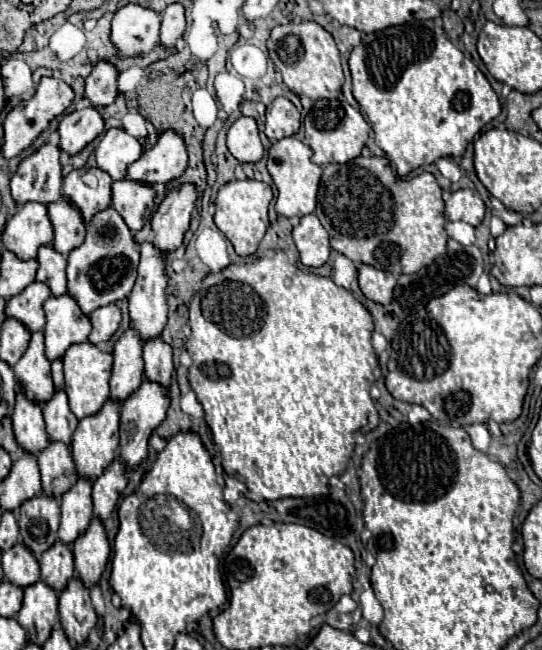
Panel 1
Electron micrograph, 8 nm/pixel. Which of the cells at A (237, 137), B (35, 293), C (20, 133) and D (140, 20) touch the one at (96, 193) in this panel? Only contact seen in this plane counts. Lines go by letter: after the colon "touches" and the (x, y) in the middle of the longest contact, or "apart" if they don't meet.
A: apart
B: apart
C: apart
D: apart

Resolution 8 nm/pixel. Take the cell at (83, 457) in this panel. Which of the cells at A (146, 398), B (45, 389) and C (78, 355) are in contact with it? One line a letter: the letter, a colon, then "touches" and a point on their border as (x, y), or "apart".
A: touches (118, 428)
B: apart
C: touches (94, 413)

